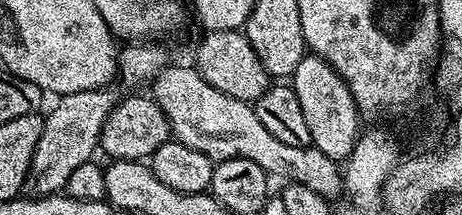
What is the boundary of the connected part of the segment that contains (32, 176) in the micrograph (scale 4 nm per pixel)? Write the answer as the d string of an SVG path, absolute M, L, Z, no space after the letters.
M109 88L85 89L59 96L50 114L45 114L42 122L42 134L33 152L30 173L22 187L25 198L49 197L65 190L68 175L76 171L85 161L95 156L102 140L102 128L113 111L116 97Z

